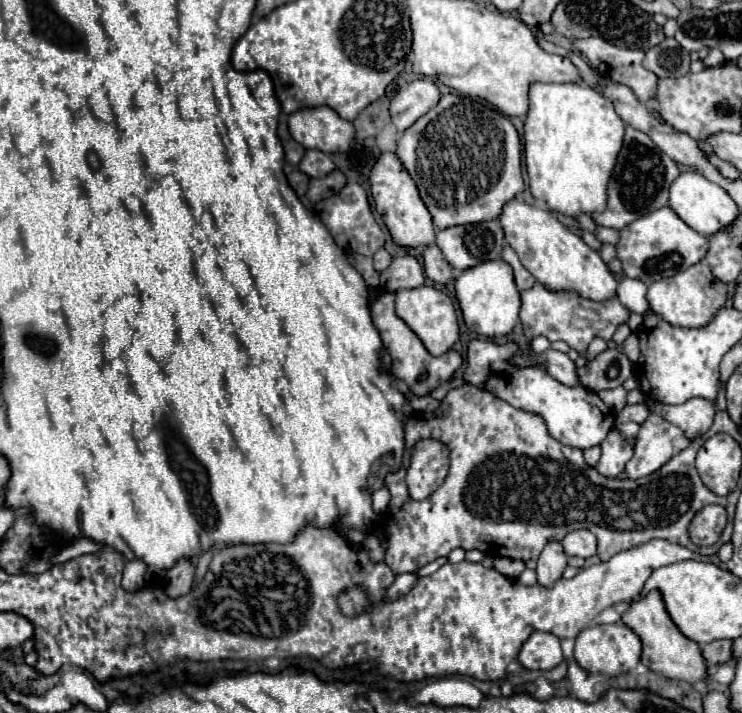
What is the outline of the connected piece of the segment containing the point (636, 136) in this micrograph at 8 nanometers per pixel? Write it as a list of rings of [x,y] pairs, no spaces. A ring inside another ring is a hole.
[[[627,125],[623,149],[619,151],[617,165],[607,185],[607,209],[601,213],[593,213],[591,215],[593,221],[603,227],[623,229],[625,225],[647,215],[649,211],[667,205],[667,189],[677,175],[679,175],[677,163],[669,159],[669,155],[665,155],[645,133]]]

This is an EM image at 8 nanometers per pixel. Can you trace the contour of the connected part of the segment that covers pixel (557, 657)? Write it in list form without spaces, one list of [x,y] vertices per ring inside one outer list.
[[[535,631],[521,647],[517,661],[525,669],[553,669],[563,661],[561,641],[553,633]]]

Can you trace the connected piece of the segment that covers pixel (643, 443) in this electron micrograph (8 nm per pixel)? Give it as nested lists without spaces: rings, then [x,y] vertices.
[[[651,413],[639,429],[635,455],[627,463],[625,473],[629,479],[651,475],[685,447],[689,447],[689,439],[683,435],[683,431],[665,421],[661,415]]]

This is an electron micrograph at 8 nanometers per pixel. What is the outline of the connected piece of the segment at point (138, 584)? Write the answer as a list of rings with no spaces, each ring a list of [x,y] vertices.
[[[139,559],[127,561],[121,585],[125,587],[125,591],[139,591],[145,585],[143,575],[145,575],[145,563],[143,561],[139,561]]]

